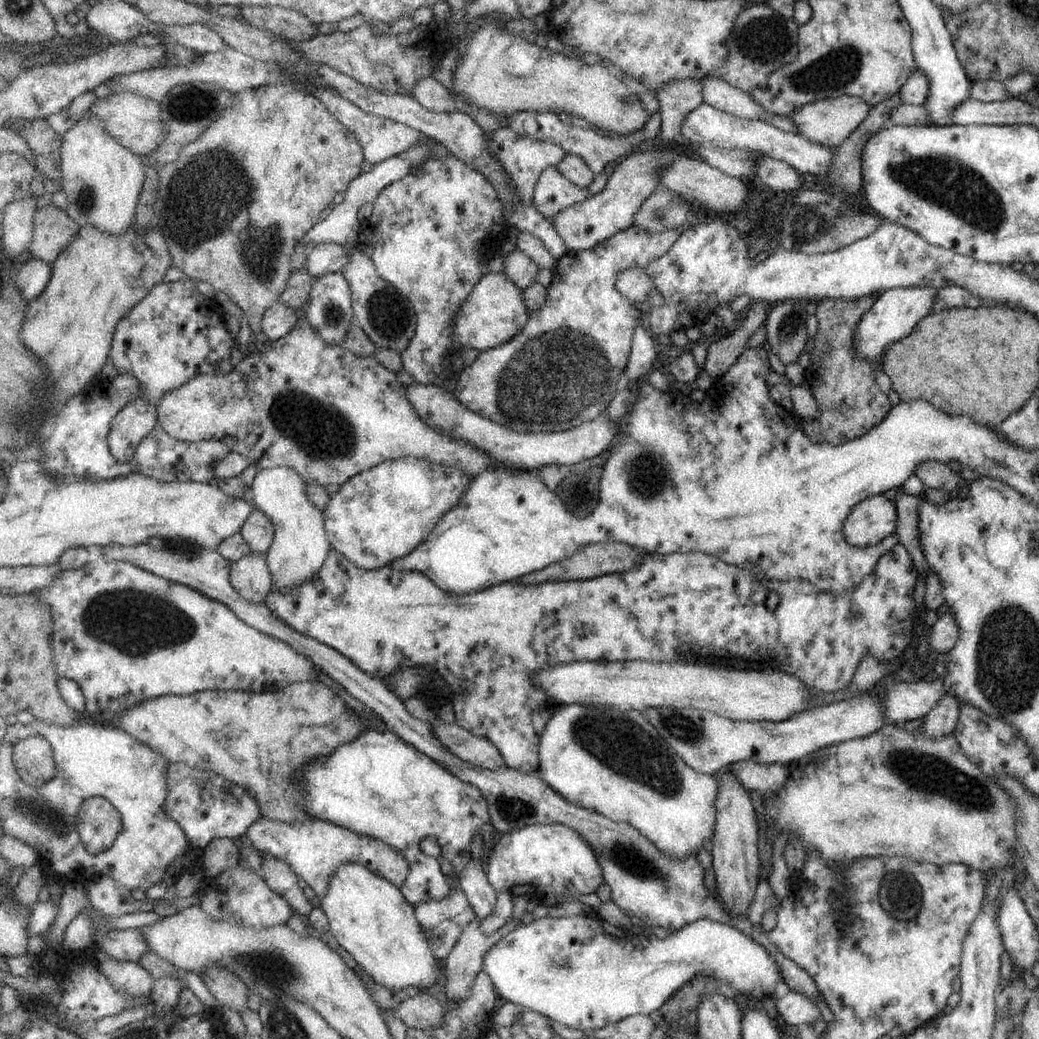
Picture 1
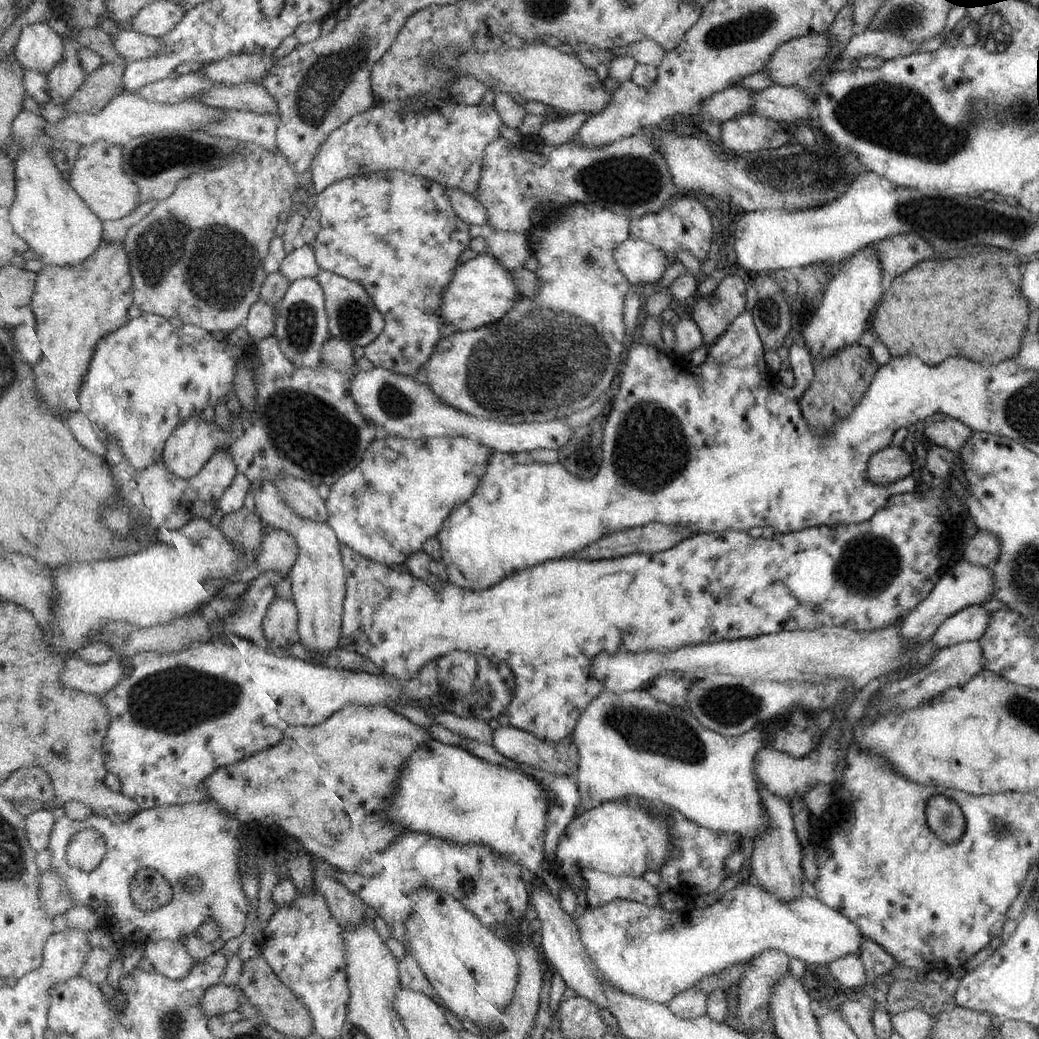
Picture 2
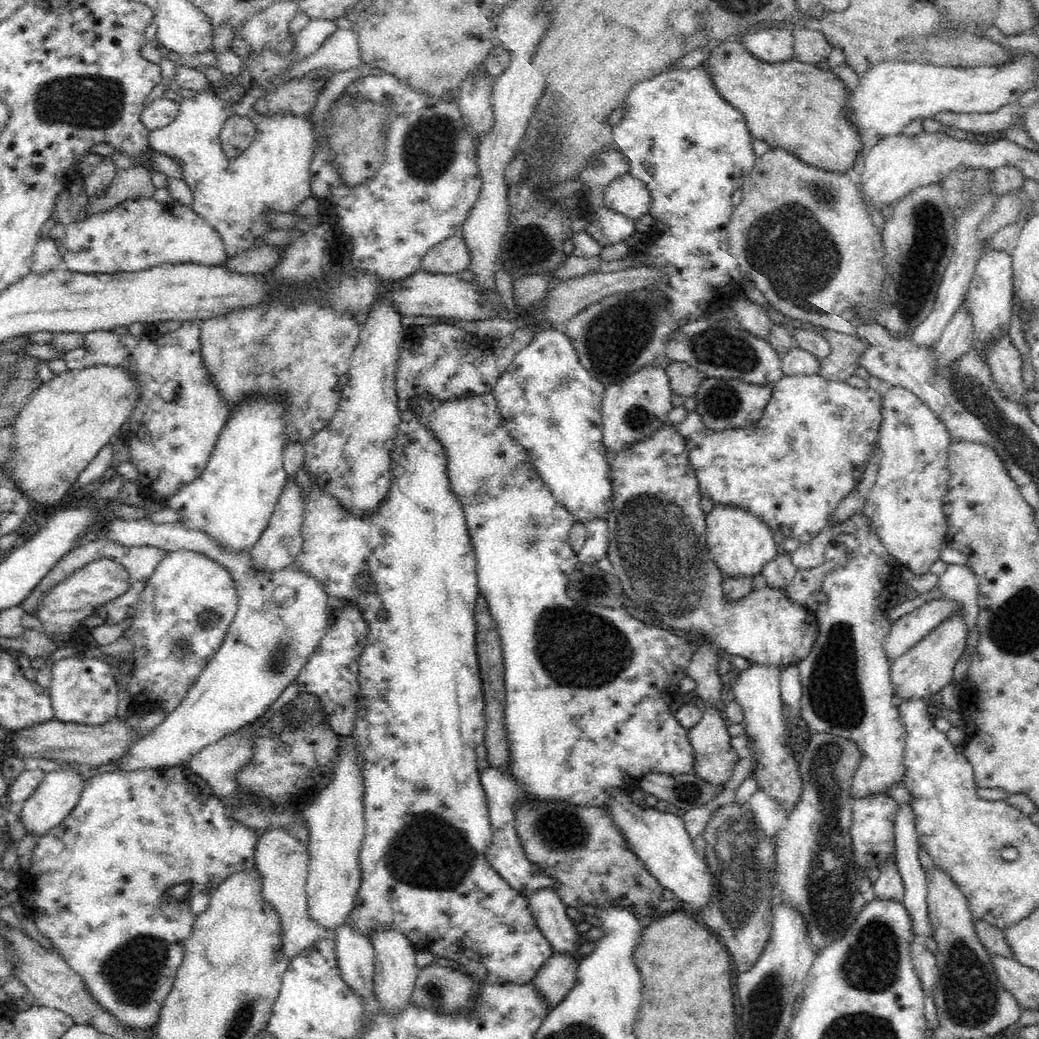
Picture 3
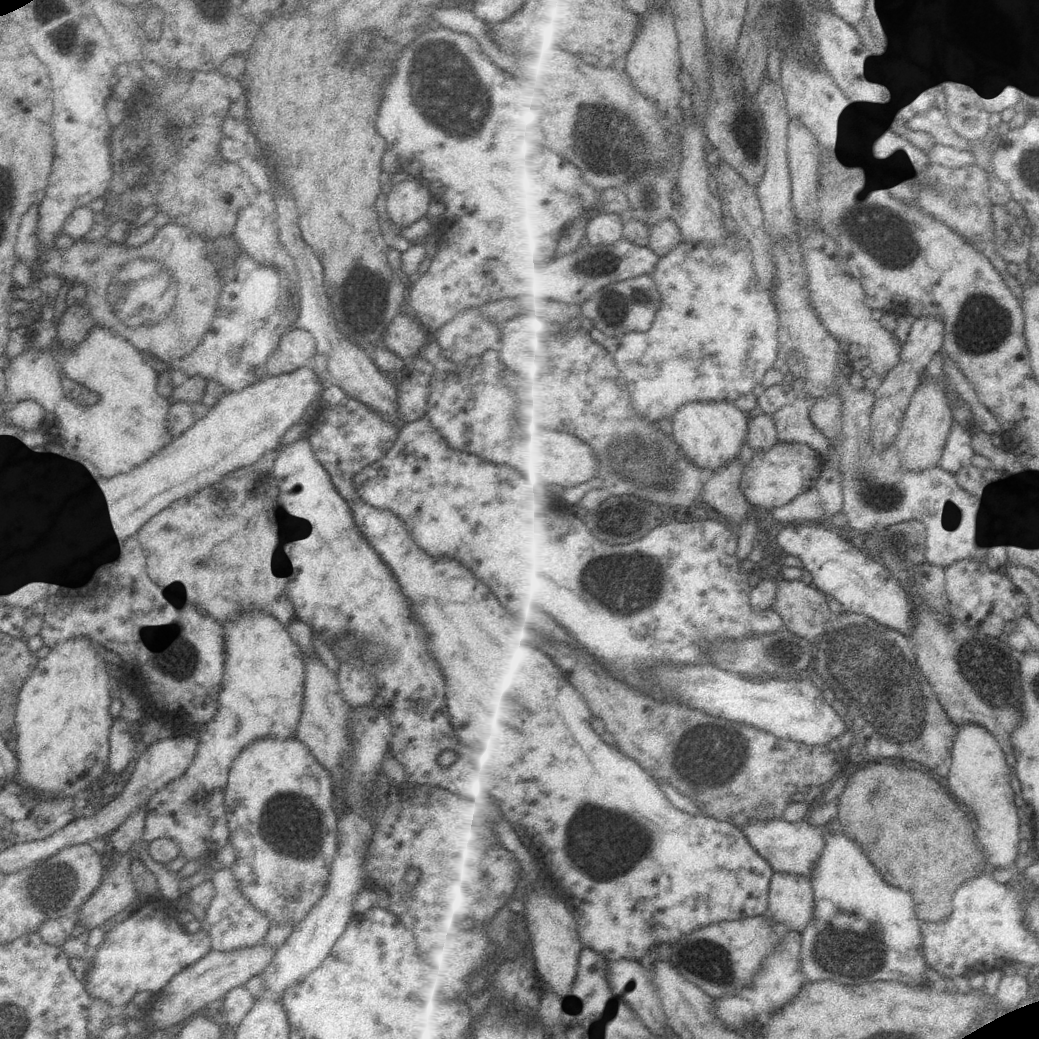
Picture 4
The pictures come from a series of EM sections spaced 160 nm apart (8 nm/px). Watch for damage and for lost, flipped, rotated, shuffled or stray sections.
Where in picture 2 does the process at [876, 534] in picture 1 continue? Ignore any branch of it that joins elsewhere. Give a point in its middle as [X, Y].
[892, 463]

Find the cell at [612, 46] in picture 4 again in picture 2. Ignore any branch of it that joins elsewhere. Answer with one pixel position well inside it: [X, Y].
[78, 304]

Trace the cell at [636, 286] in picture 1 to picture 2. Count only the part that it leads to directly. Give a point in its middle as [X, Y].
[640, 261]

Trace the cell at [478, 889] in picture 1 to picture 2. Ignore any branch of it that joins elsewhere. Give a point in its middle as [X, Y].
[562, 943]

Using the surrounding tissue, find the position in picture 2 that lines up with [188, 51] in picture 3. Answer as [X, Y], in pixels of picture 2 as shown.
[104, 941]

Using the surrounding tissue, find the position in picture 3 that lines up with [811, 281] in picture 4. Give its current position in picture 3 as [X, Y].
[900, 492]

